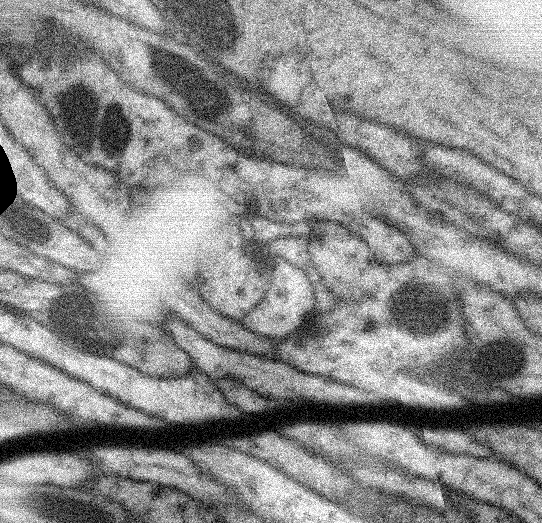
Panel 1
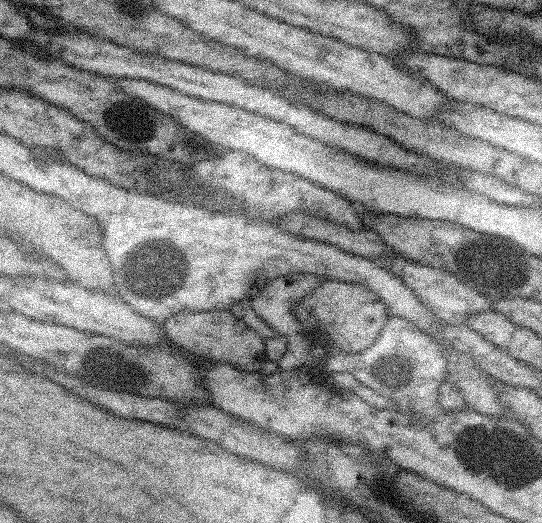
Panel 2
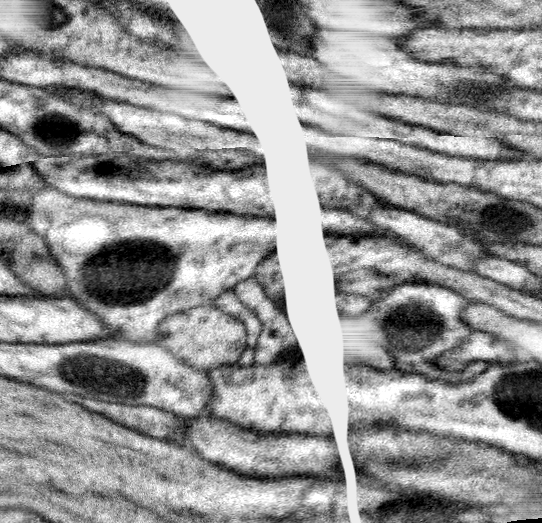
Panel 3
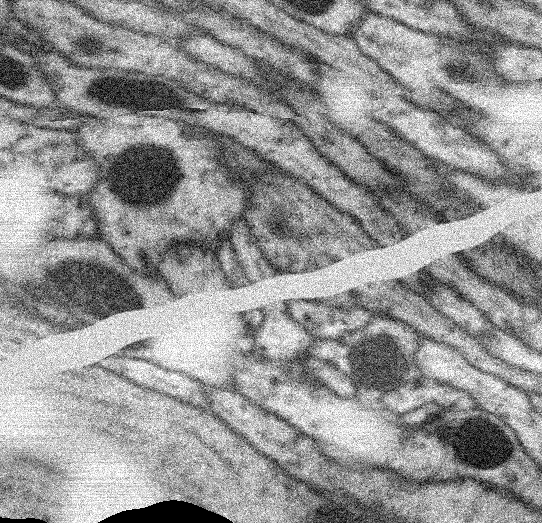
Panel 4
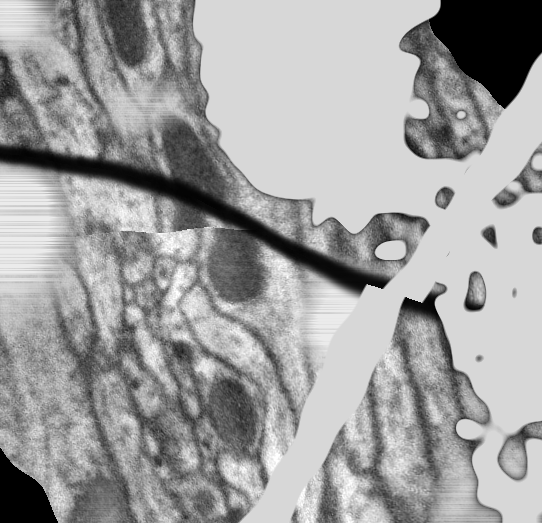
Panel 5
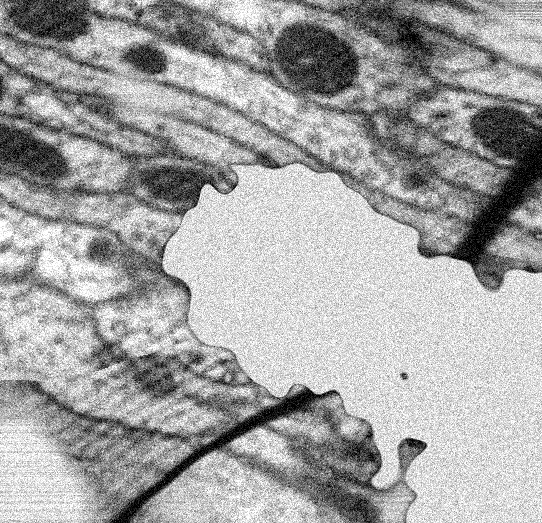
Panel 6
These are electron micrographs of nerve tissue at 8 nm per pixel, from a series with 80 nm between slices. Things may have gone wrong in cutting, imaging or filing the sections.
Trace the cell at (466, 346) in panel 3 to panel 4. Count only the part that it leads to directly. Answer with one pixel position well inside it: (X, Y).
(423, 391)

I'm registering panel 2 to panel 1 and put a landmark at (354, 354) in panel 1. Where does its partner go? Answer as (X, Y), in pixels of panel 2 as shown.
(217, 252)

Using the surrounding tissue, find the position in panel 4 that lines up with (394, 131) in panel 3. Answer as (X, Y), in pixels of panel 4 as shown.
(411, 117)

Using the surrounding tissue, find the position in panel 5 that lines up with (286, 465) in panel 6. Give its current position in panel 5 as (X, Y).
(86, 396)

